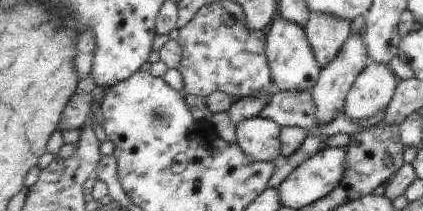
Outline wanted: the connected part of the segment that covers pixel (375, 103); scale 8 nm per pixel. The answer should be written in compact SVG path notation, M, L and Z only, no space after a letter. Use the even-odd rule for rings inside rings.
M370 62L350 91L344 114L364 120L374 117L393 100L398 82L388 65Z

